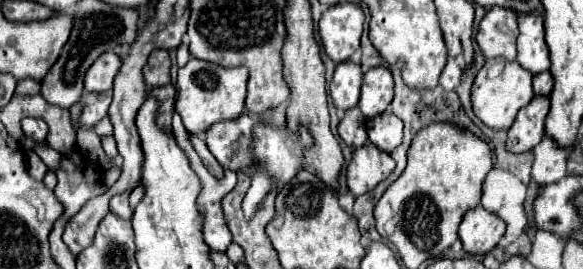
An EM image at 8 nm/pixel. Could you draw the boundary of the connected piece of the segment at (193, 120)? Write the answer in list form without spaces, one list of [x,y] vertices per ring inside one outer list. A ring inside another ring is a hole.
[[[191,58],[187,66],[179,68],[179,78],[177,78],[179,96],[175,102],[175,110],[181,116],[181,120],[185,120],[185,128],[195,136],[203,136],[209,126],[239,118],[245,110],[247,78],[249,70],[245,70],[245,66],[221,68],[211,62]]]

